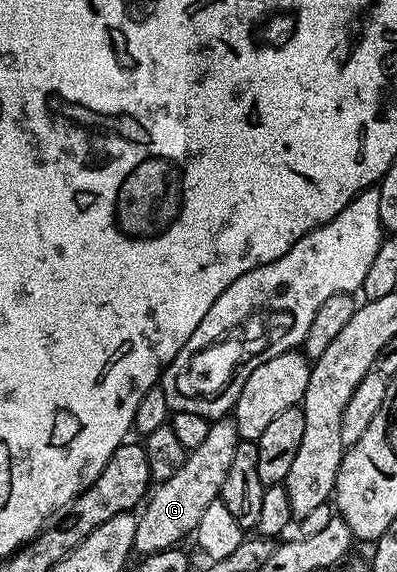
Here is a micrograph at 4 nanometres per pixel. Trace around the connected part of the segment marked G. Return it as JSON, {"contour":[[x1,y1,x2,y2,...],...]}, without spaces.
{"contour":[[222,416,216,419,210,425,203,444,186,453,183,468,179,468,179,472,175,472,171,480,158,482,152,487,135,528,133,548,138,555,148,556,174,549,180,543,177,542,180,538,185,538,188,534,190,537,196,531,207,504,220,499,223,480,227,480,227,472,231,472,231,460,235,460,238,441,237,426,232,417]]}

